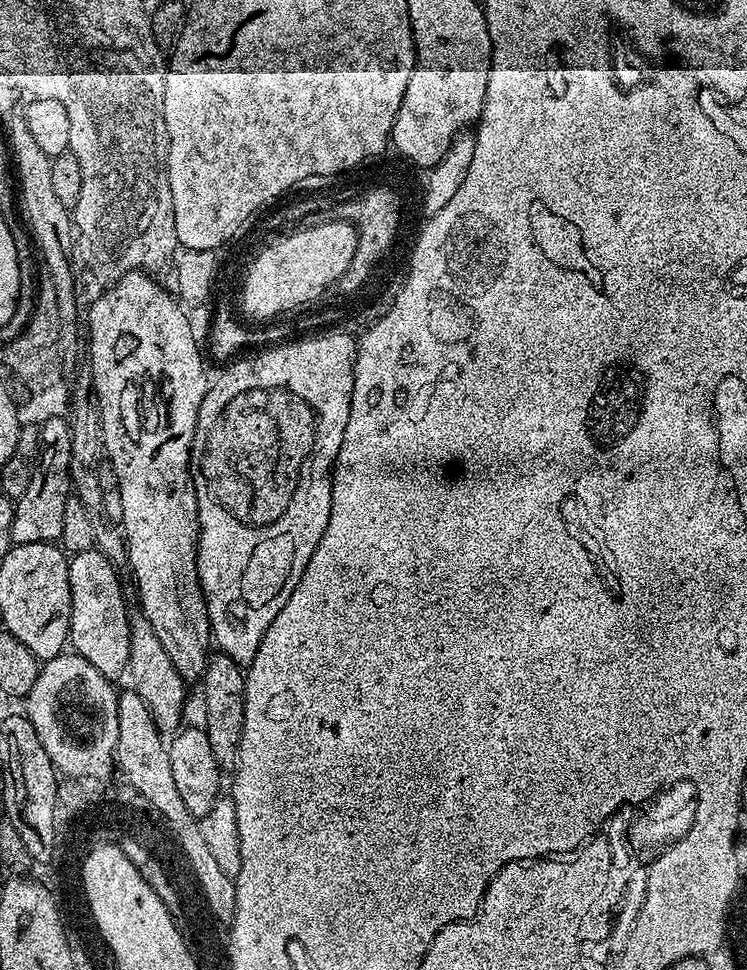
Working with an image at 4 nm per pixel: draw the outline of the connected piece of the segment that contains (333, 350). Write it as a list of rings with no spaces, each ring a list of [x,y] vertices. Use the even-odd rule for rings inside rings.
[[[324,336],[324,340],[308,340],[308,344],[299,344],[296,339],[296,348],[285,348],[282,342],[277,343],[269,352],[260,352],[257,356],[253,354],[245,355],[243,358],[235,361],[240,368],[256,368],[255,382],[240,384],[240,377],[237,375],[229,375],[227,372],[221,371],[219,377],[209,387],[208,393],[204,395],[202,406],[198,410],[198,422],[196,423],[196,433],[194,434],[194,442],[192,443],[192,458],[190,467],[192,470],[192,485],[196,488],[196,501],[198,502],[198,518],[200,519],[200,541],[198,542],[198,550],[196,551],[196,561],[198,562],[198,578],[200,585],[204,591],[204,601],[208,607],[208,621],[212,627],[212,640],[214,641],[221,653],[230,658],[234,658],[234,662],[241,666],[247,666],[252,663],[254,654],[258,654],[258,646],[262,642],[262,638],[266,634],[266,630],[270,630],[270,622],[274,622],[274,618],[278,618],[278,614],[282,610],[282,606],[286,606],[286,601],[290,599],[290,594],[294,594],[294,586],[298,586],[298,578],[302,578],[302,570],[306,570],[306,562],[310,562],[310,554],[314,554],[312,548],[315,547],[316,540],[319,540],[320,532],[324,529],[324,522],[328,515],[328,466],[332,463],[332,456],[335,455],[337,444],[340,444],[341,432],[344,430],[344,424],[348,416],[348,389],[351,388],[351,360],[352,360],[352,344],[344,339],[344,336]],[[276,552],[276,565],[273,568],[264,568],[260,572],[260,580],[252,573],[252,567],[259,562],[263,556],[272,556]]]

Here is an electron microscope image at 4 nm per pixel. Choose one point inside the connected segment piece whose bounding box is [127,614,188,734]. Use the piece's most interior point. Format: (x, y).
(153, 676)

